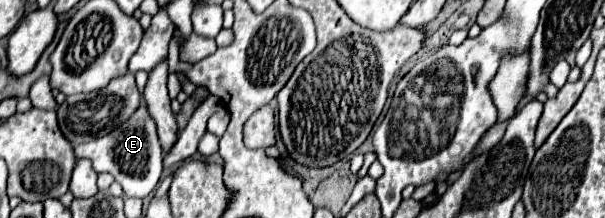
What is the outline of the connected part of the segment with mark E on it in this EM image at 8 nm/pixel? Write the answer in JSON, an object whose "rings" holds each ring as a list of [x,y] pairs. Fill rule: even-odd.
{"rings":[[[141,105],[135,115],[125,121],[121,127],[117,127],[115,131],[111,131],[109,135],[95,139],[95,153],[91,153],[93,149],[89,149],[89,143],[83,145],[73,145],[75,157],[83,157],[89,159],[95,167],[97,173],[111,173],[115,177],[115,181],[123,187],[123,193],[127,197],[147,197],[159,183],[161,177],[161,169],[163,169],[163,149],[159,149],[159,137],[155,131],[155,123],[149,117],[145,105]]]}

